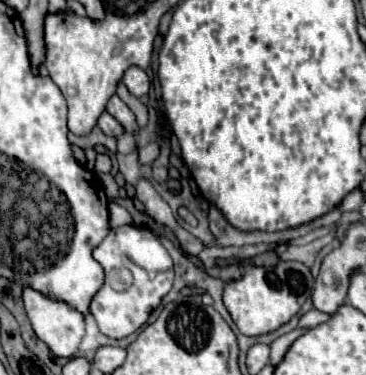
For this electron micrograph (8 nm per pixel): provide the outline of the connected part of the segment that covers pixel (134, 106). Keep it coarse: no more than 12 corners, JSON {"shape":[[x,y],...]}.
{"shape":[[117,87],[117,95],[129,105],[137,117],[137,125],[149,121],[147,107],[125,89]]}

